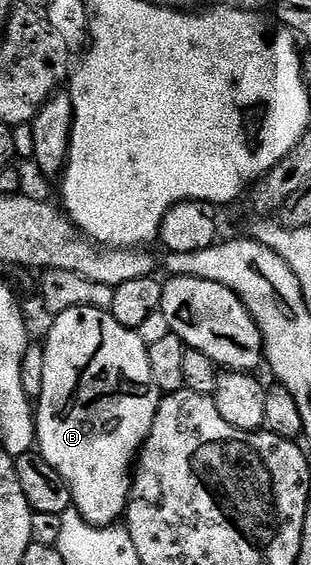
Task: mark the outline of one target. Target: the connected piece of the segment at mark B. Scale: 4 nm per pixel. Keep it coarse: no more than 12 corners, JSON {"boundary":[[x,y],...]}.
{"boundary":[[70,307],[42,342],[38,452],[121,521],[162,397],[148,346]]}

